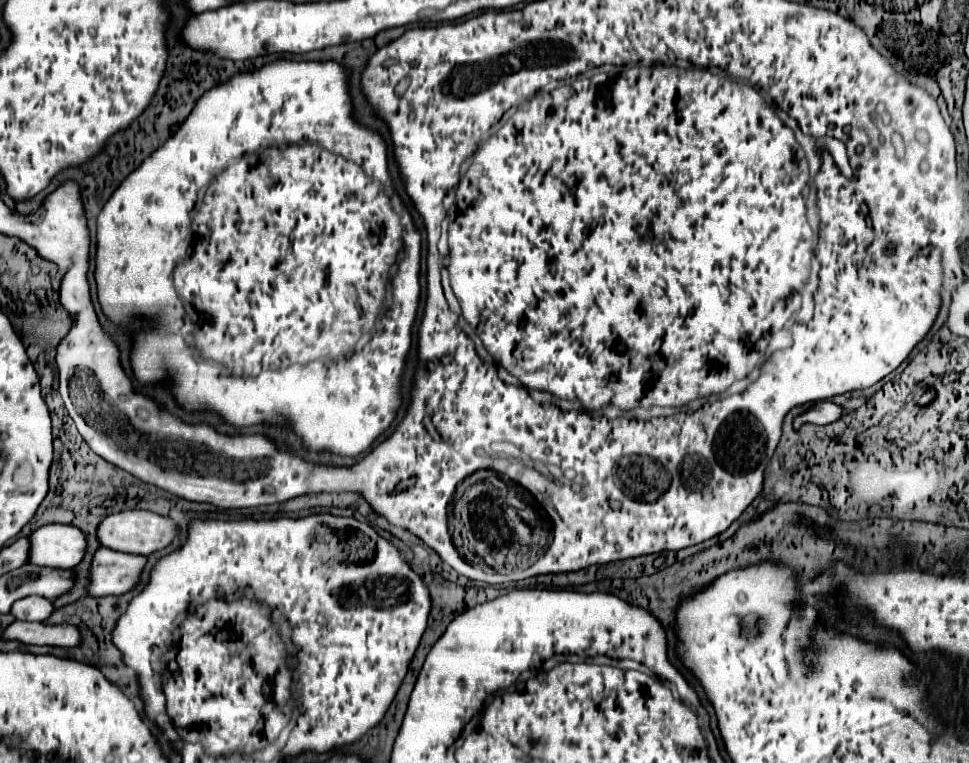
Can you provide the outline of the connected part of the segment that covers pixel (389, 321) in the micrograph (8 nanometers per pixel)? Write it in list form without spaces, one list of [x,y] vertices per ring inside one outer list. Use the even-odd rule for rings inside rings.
[[[278,60],[278,62],[272,62],[272,64],[268,64],[268,66],[264,66],[264,68],[260,68],[260,70],[254,70],[254,72],[250,72],[250,74],[236,74],[236,76],[232,76],[232,78],[230,78],[230,80],[228,80],[228,82],[224,82],[224,84],[220,84],[220,86],[214,86],[214,88],[212,88],[212,90],[208,90],[208,92],[206,92],[206,94],[204,94],[204,96],[202,96],[202,98],[200,98],[200,100],[198,100],[198,102],[196,102],[196,108],[194,108],[194,110],[192,110],[192,114],[190,114],[190,116],[188,116],[188,120],[186,120],[186,122],[184,122],[184,124],[182,124],[182,126],[180,126],[180,130],[178,130],[178,132],[176,132],[176,134],[174,134],[174,136],[172,136],[172,138],[170,138],[170,140],[168,140],[168,142],[166,142],[166,144],[164,144],[164,146],[162,146],[162,148],[158,148],[158,150],[156,150],[156,152],[154,152],[154,154],[152,154],[152,156],[150,156],[150,158],[148,158],[148,160],[144,160],[144,162],[142,162],[142,166],[140,166],[140,168],[136,168],[136,170],[134,170],[134,172],[132,172],[132,174],[130,174],[130,176],[128,176],[128,178],[126,178],[126,180],[124,180],[124,182],[122,182],[122,184],[120,184],[120,188],[118,188],[118,190],[116,190],[116,192],[114,192],[114,194],[112,194],[112,196],[110,196],[110,200],[108,200],[108,202],[106,202],[106,206],[104,206],[104,208],[102,208],[102,212],[100,212],[100,214],[98,214],[98,250],[96,250],[96,284],[98,284],[98,300],[100,300],[100,306],[102,306],[102,312],[104,312],[104,314],[106,314],[106,316],[108,316],[108,318],[110,318],[110,320],[114,320],[114,322],[118,322],[118,324],[126,324],[126,322],[130,322],[130,320],[132,320],[132,318],[136,318],[136,316],[140,316],[140,314],[142,314],[142,316],[146,316],[146,318],[148,318],[148,320],[150,320],[150,322],[152,322],[152,324],[154,324],[154,328],[150,328],[150,330],[144,330],[144,332],[140,332],[140,334],[138,334],[138,336],[136,336],[136,344],[134,344],[134,350],[132,350],[132,370],[134,370],[134,374],[136,374],[136,378],[138,378],[138,380],[140,380],[140,382],[144,382],[144,384],[148,384],[148,382],[156,382],[156,380],[164,380],[164,378],[166,378],[166,376],[170,376],[170,378],[172,378],[172,380],[174,380],[174,388],[172,388],[172,390],[174,390],[174,396],[176,396],[176,400],[178,400],[178,402],[180,402],[180,404],[182,404],[182,406],[184,406],[184,408],[186,408],[186,410],[190,410],[190,412],[192,412],[192,410],[204,410],[204,408],[206,408],[206,410],[212,410],[212,412],[216,412],[216,414],[220,414],[220,416],[222,416],[222,418],[224,418],[224,422],[228,422],[228,424],[234,424],[234,426],[252,426],[252,424],[258,424],[258,422],[274,422],[274,424],[288,424],[288,426],[292,426],[292,430],[294,430],[294,432],[296,432],[296,434],[298,434],[298,436],[302,436],[302,440],[304,440],[304,444],[306,444],[306,446],[308,446],[308,448],[310,448],[310,450],[328,450],[328,452],[330,452],[330,454],[342,454],[342,456],[356,456],[356,454],[362,454],[362,452],[366,452],[366,450],[368,450],[368,448],[370,448],[370,446],[372,446],[372,442],[374,442],[374,440],[376,440],[376,438],[378,438],[378,436],[380,436],[380,434],[382,434],[382,432],[384,432],[384,430],[386,430],[386,428],[388,428],[388,426],[390,426],[390,424],[392,424],[392,420],[394,420],[394,416],[396,416],[396,410],[398,410],[398,408],[400,408],[400,390],[398,390],[398,382],[400,382],[400,374],[402,374],[402,370],[404,370],[404,358],[406,358],[406,354],[408,354],[408,350],[410,350],[410,330],[412,330],[412,324],[414,324],[414,318],[416,318],[416,308],[418,308],[418,298],[420,298],[420,282],[418,282],[418,272],[420,272],[420,262],[421,262],[421,245],[422,245],[422,238],[423,238],[423,237],[422,237],[422,229],[418,229],[418,228],[417,228],[417,227],[416,227],[416,226],[415,226],[415,225],[414,225],[414,222],[412,222],[412,218],[410,218],[410,211],[409,211],[409,210],[408,210],[408,208],[407,208],[407,207],[406,207],[406,206],[405,206],[405,205],[404,205],[404,204],[403,204],[403,203],[402,203],[402,200],[401,200],[401,197],[400,197],[400,195],[399,195],[399,194],[397,194],[397,193],[396,193],[396,192],[395,192],[395,191],[394,191],[394,189],[393,189],[393,186],[392,186],[392,179],[391,179],[391,176],[390,176],[390,173],[389,173],[389,170],[388,170],[388,160],[386,160],[386,144],[384,144],[384,140],[382,140],[382,138],[380,138],[380,136],[378,136],[378,134],[374,134],[374,132],[372,132],[372,130],[368,130],[368,128],[364,128],[364,126],[360,126],[360,124],[358,124],[358,122],[354,122],[354,118],[352,118],[352,106],[350,106],[350,96],[348,96],[348,94],[346,94],[346,90],[344,90],[344,82],[346,82],[346,80],[348,80],[348,70],[346,70],[346,68],[344,68],[344,66],[340,66],[340,64],[336,64],[336,62],[290,62],[290,60]],[[328,142],[340,142],[340,154],[342,154],[342,156],[334,156],[334,152],[330,152],[330,150],[328,150],[328,148],[324,148],[324,146],[322,146],[322,144],[328,144]],[[206,176],[208,176],[208,180],[210,180],[210,176],[214,176],[214,180],[210,180],[210,182],[208,182],[208,184],[206,184],[206,186],[204,186],[204,178],[206,178]],[[380,182],[381,182],[381,183],[382,183],[382,185],[383,185],[383,190],[384,190],[384,192],[385,192],[385,195],[387,195],[387,196],[388,196],[388,197],[389,197],[389,198],[390,198],[390,199],[397,199],[397,206],[394,206],[394,210],[392,210],[392,206],[390,206],[390,200],[388,200],[388,198],[386,198],[386,196],[384,196],[384,192],[382,192],[382,186],[380,186]],[[202,188],[206,188],[206,190],[204,190],[204,200],[202,200],[202,202],[200,202],[200,204],[198,204],[198,192],[200,192],[200,190],[202,190]],[[176,290],[178,290],[178,296],[180,296],[180,298],[182,298],[182,302],[184,302],[184,310],[186,310],[186,312],[188,312],[188,314],[190,314],[190,316],[192,316],[192,320],[194,320],[194,324],[196,324],[196,332],[194,332],[194,348],[196,348],[196,354],[190,354],[190,352],[188,352],[188,346],[186,346],[186,338],[184,338],[184,336],[182,336],[182,334],[180,334],[180,330],[178,330],[178,324],[172,324],[172,322],[174,322],[174,318],[172,318],[172,316],[174,316],[174,312],[172,312],[172,310],[170,310],[170,298],[172,298],[172,304],[174,304],[174,308],[176,308],[176,310],[182,310],[182,308],[183,308],[183,306],[182,306],[182,304],[181,304],[181,303],[182,303],[182,302],[181,302],[181,301],[180,301],[180,299],[179,299],[179,298],[178,298],[178,296],[177,296],[177,292],[176,292]]]

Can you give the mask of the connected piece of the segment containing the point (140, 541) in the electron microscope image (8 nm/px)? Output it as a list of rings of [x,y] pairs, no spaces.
[[[126,510],[126,512],[118,512],[118,514],[108,516],[98,526],[98,540],[102,546],[112,548],[112,550],[150,556],[152,552],[158,552],[158,550],[170,546],[174,542],[174,538],[178,536],[178,532],[180,530],[178,530],[176,522],[170,518],[164,518],[164,516],[148,512],[148,510]]]

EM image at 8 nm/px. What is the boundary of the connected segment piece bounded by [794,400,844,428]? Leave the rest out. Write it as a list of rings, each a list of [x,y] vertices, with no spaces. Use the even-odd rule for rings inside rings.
[[[822,400],[822,402],[816,402],[806,414],[798,416],[794,420],[794,428],[800,428],[804,422],[812,422],[812,424],[832,424],[836,422],[838,418],[842,418],[844,414],[844,408],[830,402],[830,400]]]

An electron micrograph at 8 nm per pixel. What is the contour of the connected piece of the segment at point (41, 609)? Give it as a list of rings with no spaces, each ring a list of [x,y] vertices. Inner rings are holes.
[[[28,596],[14,602],[12,606],[12,614],[18,620],[28,620],[28,622],[44,622],[50,618],[52,612],[54,612],[54,604],[44,596]]]

